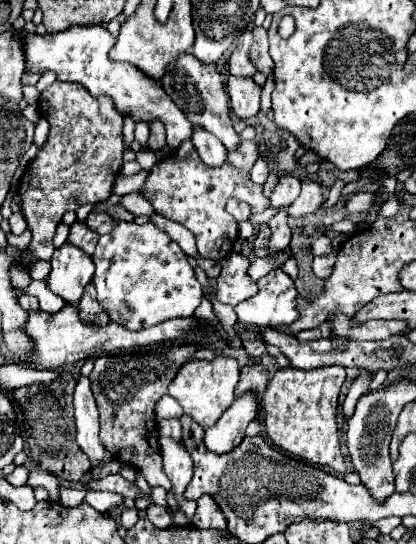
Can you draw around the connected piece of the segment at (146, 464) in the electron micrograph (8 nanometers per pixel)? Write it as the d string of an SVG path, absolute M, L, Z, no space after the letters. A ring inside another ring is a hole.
M174 344L170 348L154 348L154 350L144 350L144 352L102 354L94 362L90 382L92 382L92 392L100 410L100 440L104 448L112 454L112 458L118 458L122 460L120 462L132 465L148 480L150 486L164 486L166 490L170 490L170 480L162 472L162 456L158 443L159 434L156 428L154 406L168 392L168 384L178 374L180 366L186 360L190 360L200 348L204 346L202 344Z

